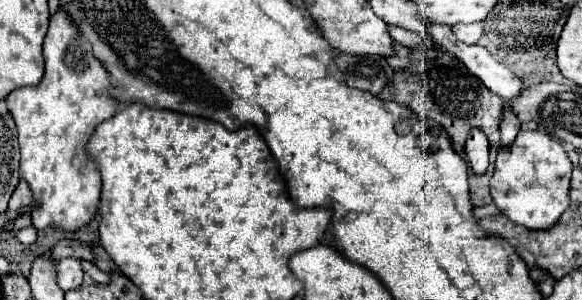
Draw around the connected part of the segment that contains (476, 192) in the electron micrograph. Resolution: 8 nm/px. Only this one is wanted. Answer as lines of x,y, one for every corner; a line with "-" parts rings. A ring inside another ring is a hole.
493,161
487,169
485,175
475,175
475,179
469,179
469,187
471,187
471,201
475,205
487,205
491,201
491,195
489,195
489,179
491,179
491,173
493,173

